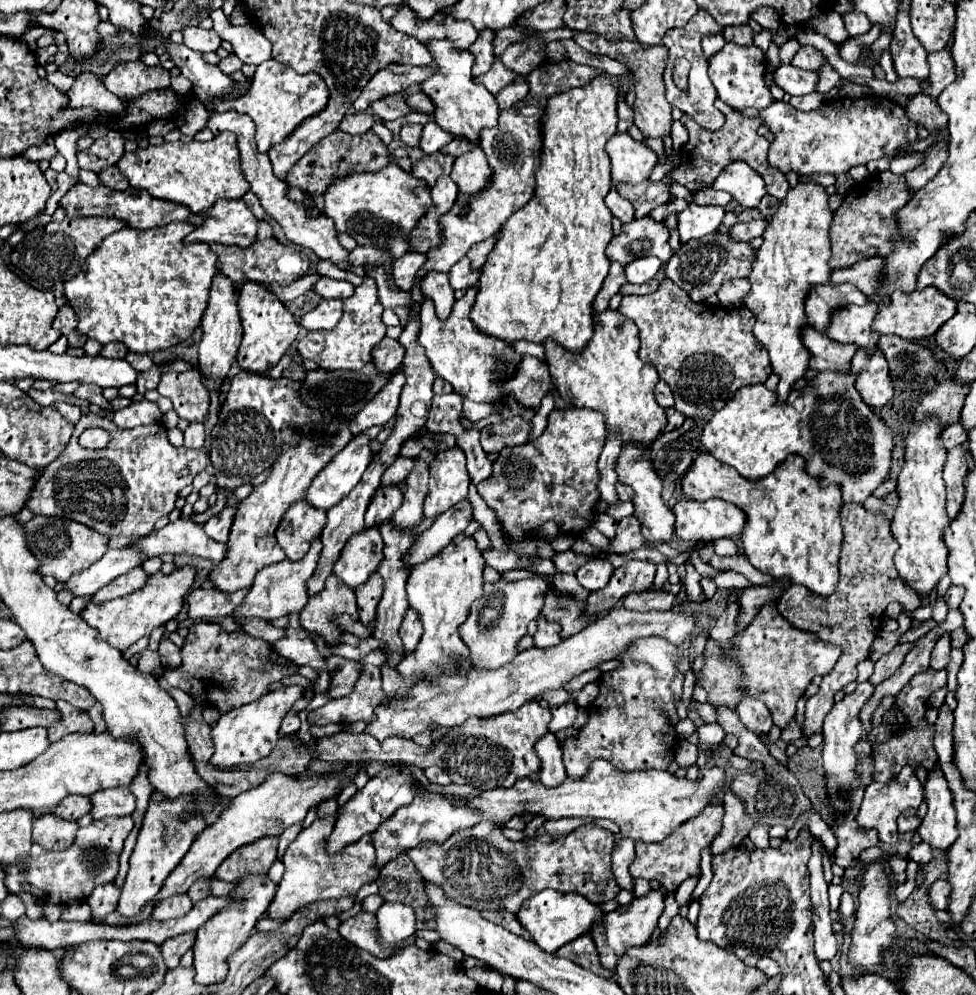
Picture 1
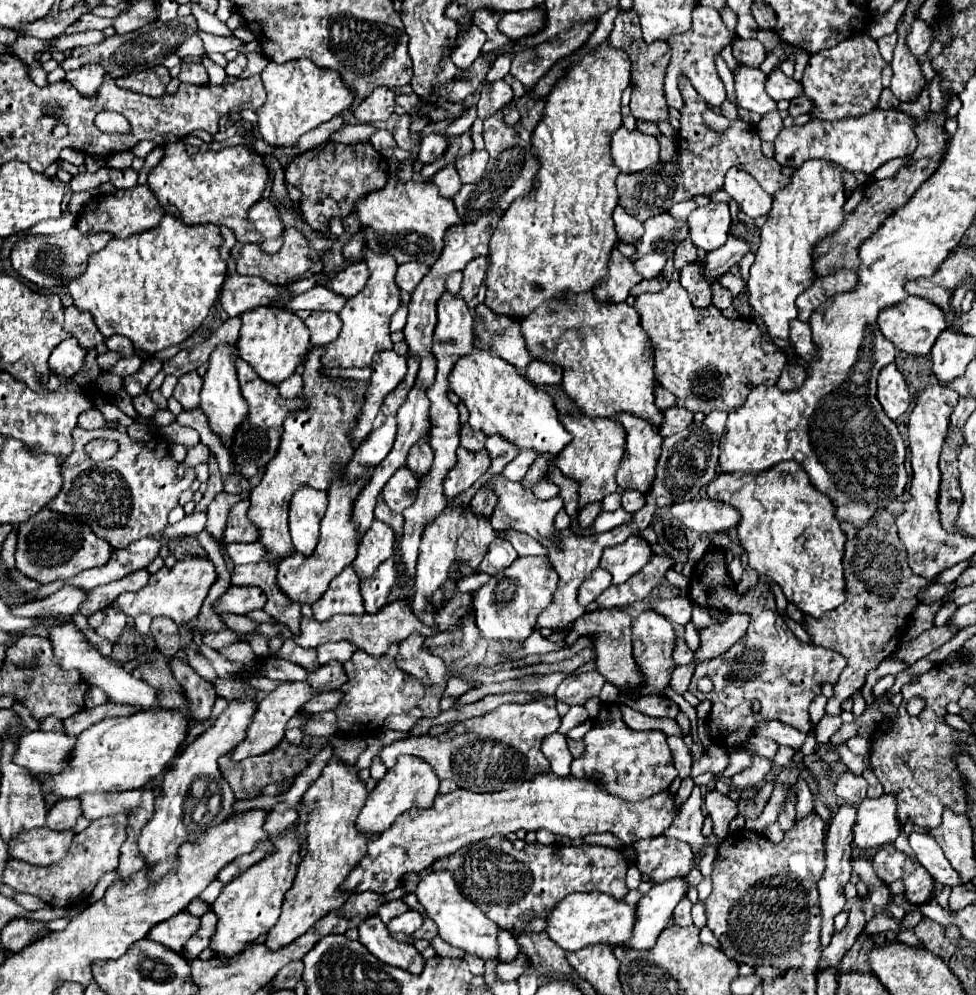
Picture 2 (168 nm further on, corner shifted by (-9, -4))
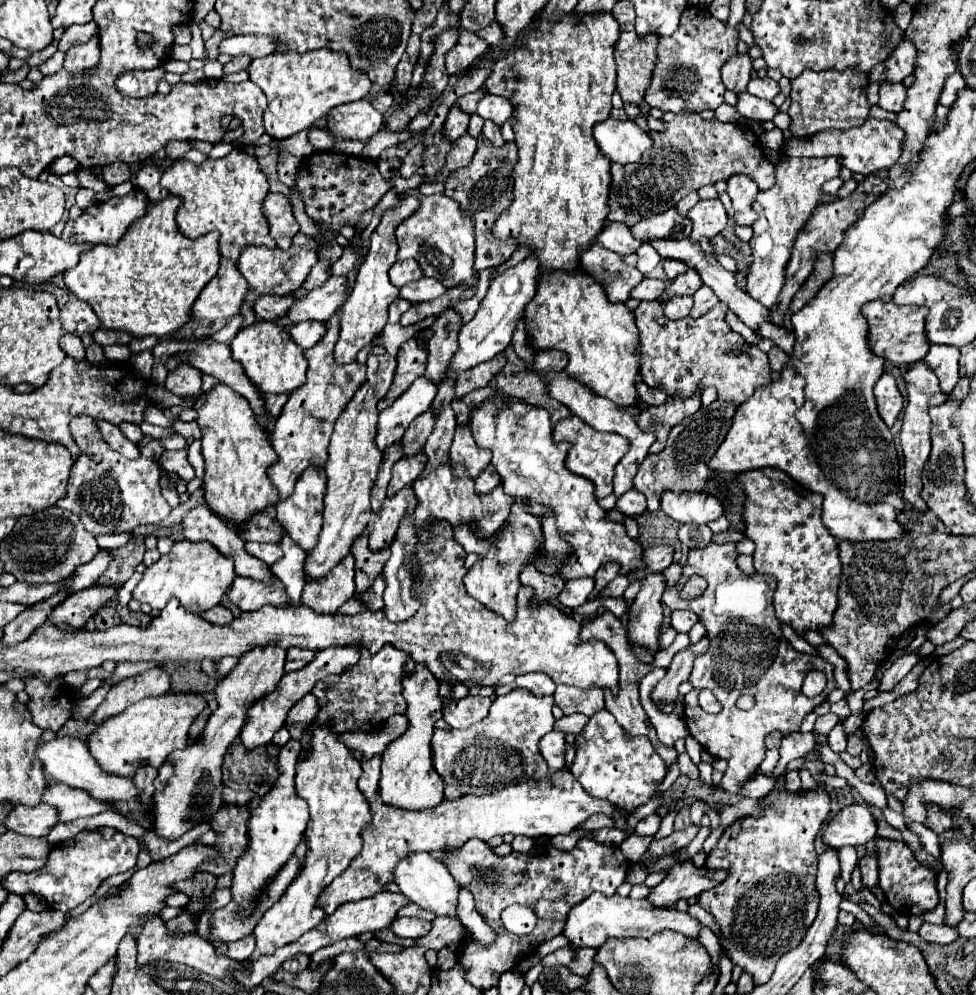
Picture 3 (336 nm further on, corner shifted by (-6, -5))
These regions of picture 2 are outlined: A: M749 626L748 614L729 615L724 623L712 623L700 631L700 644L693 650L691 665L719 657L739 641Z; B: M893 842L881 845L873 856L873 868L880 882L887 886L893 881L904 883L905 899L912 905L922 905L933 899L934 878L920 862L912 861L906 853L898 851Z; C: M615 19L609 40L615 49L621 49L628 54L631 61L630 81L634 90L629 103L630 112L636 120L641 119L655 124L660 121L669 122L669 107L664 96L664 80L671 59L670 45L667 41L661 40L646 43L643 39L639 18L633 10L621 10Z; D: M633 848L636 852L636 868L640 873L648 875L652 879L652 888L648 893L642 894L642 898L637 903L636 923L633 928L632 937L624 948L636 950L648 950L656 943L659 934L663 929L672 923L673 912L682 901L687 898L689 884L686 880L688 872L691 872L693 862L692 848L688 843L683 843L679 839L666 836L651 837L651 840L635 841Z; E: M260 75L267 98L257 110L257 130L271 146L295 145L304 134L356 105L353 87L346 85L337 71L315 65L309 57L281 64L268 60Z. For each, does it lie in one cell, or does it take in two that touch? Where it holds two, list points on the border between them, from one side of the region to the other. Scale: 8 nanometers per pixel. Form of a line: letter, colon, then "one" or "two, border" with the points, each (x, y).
A: one
B: one
C: one
D: two, border (685, 877), (674, 876), (671, 879), (653, 883)
E: one

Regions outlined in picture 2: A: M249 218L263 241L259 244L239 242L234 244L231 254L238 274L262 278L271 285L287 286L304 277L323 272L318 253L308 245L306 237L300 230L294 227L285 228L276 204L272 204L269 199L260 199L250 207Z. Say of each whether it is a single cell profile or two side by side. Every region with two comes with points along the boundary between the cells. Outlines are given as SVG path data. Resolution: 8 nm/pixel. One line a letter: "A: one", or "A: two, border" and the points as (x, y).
A: two, border (285, 228), (282, 236), (283, 242), (278, 251), (266, 252), (259, 244)

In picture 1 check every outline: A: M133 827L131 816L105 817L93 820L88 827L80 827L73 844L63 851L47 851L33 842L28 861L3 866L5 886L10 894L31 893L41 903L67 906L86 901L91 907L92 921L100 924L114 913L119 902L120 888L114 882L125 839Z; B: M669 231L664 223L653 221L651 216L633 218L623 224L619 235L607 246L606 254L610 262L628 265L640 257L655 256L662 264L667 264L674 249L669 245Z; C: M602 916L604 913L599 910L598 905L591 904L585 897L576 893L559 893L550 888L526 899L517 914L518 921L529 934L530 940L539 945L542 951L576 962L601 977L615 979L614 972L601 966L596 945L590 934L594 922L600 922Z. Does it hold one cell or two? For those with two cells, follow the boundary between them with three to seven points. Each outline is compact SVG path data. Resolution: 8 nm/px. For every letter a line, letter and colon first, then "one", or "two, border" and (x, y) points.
A: two, border (113, 882), (110, 881), (99, 885), (86, 900)
B: one
C: two, border (589, 932), (583, 932), (569, 942), (566, 942), (556, 953)

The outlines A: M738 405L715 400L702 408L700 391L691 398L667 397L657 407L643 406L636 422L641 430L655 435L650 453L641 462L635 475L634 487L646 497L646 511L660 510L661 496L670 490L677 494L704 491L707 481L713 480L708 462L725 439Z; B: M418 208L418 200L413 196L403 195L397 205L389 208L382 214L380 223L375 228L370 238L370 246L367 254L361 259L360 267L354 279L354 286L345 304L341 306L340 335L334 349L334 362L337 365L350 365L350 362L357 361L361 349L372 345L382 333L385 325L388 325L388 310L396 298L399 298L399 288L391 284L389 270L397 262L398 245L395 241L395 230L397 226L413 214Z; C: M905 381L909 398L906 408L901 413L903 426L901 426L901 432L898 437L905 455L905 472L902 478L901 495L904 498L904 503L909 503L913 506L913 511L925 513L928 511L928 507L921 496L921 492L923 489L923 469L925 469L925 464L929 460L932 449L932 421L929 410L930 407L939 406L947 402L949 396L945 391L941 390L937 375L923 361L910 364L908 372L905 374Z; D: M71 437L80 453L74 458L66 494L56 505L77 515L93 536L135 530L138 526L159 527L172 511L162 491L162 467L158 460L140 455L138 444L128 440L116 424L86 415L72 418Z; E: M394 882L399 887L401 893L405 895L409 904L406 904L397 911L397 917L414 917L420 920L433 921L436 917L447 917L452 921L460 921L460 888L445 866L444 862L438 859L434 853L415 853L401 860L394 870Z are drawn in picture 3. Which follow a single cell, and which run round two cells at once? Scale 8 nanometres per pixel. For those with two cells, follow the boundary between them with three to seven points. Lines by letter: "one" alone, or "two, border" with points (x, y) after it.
A: two, border (701, 408), (685, 417), (670, 431), (663, 448), (650, 453)
B: one
C: one
D: two, border (94, 419), (93, 424), (97, 433), (112, 449), (127, 458), (140, 455)
E: two, border (410, 902), (416, 903), (422, 909), (431, 912), (435, 917)

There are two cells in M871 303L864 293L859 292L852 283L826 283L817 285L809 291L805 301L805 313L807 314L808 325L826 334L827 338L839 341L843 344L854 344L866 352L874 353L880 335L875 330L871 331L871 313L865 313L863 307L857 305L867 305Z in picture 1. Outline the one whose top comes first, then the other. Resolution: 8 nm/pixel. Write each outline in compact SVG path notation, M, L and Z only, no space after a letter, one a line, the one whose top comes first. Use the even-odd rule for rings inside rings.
M852 283L817 285L809 291L805 301L808 325L826 334L835 311L850 304L862 306L868 303L871 303L870 298L859 292Z
M847 305L835 311L826 337L843 344L854 344L866 352L874 353L880 335L875 330L871 331L871 313L865 313L863 307Z

